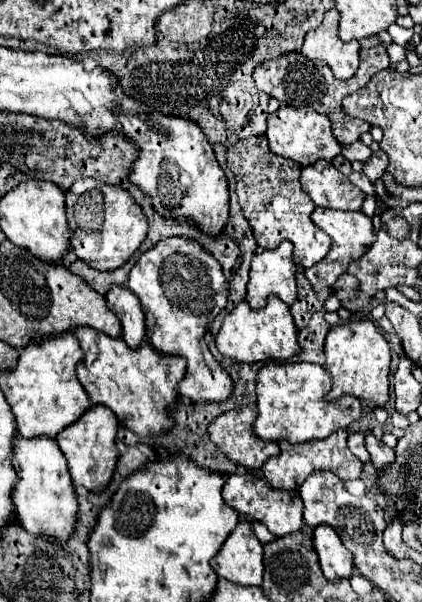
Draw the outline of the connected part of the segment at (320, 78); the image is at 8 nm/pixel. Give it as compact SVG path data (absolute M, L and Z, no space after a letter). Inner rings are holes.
M376 45L372 49L362 49L360 51L360 67L358 67L354 77L350 77L348 81L338 81L338 79L334 79L330 67L324 61L312 61L312 59L306 59L302 53L294 51L294 53L284 53L280 57L274 57L270 61L266 59L264 63L260 63L254 69L254 81L256 81L256 87L260 91L264 91L270 97L276 97L278 101L282 101L286 105L292 105L292 107L310 105L310 107L314 107L314 111L326 115L332 121L334 137L342 145L350 145L350 143L358 141L362 133L370 131L370 125L366 121L362 121L362 119L348 117L342 111L342 99L346 95L354 93L356 89L364 87L370 81L372 75L376 75L382 69L388 69L388 67L390 67L390 57L386 53L386 47Z

